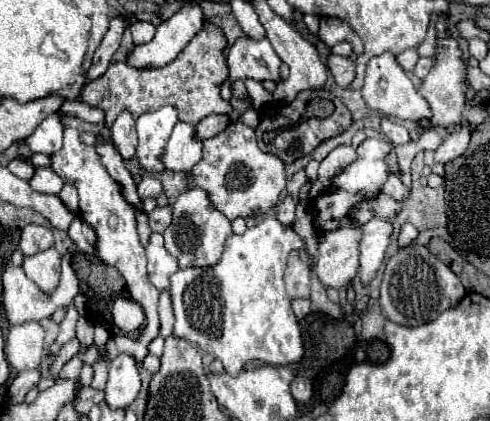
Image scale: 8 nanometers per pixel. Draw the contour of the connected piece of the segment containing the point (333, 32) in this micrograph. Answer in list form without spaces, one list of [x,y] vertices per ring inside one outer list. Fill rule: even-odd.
[[[322,18],[320,20],[320,32],[318,32],[318,38],[326,44],[326,46],[334,46],[338,42],[350,42],[354,52],[360,56],[364,52],[364,46],[362,46],[362,40],[360,36],[340,18]]]

